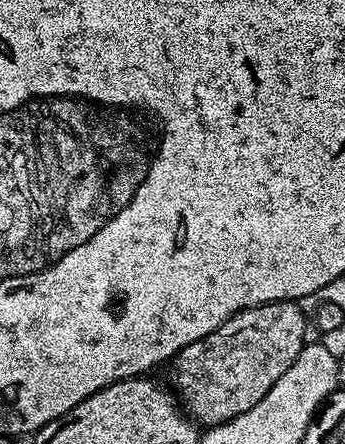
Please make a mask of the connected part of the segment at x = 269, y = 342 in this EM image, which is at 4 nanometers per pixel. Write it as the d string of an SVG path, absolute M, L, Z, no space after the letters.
M273 301L267 305L257 305L251 309L244 309L232 319L224 322L220 327L216 327L216 331L212 331L212 335L204 335L204 339L196 339L196 343L188 343L188 347L184 347L174 356L173 361L169 362L168 365L171 381L169 381L169 384L172 386L173 392L176 394L179 402L185 406L189 416L199 426L209 427L236 419L236 415L244 415L244 411L249 411L252 407L256 407L256 403L260 403L260 399L264 399L264 395L268 395L268 391L272 391L272 383L276 383L276 379L280 379L280 375L284 375L284 371L288 371L288 367L292 367L292 363L296 363L296 355L300 355L303 345L307 344L306 321L308 325L308 317L307 314L306 317L302 314L302 307L301 304L293 301Z

